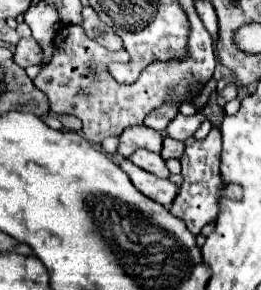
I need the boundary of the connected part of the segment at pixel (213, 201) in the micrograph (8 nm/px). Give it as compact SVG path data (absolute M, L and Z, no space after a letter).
M213 127L203 141L197 141L193 137L185 141L185 155L181 157L183 183L179 185L177 197L173 199L169 211L175 217L183 219L189 231L195 235L199 235L207 223L213 223L217 219L221 193L223 197L229 197L235 201L241 199L241 185L221 185L221 171L219 171L221 163L219 161L221 161L221 133L217 131L217 127Z

